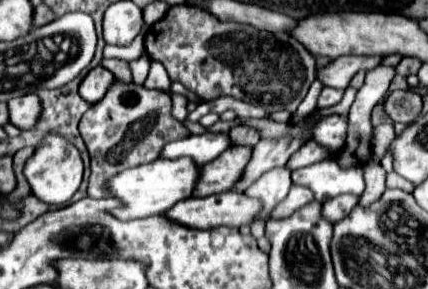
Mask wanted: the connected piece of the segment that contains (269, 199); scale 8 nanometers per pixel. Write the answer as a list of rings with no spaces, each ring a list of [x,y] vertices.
[[[278,167],[268,171],[266,175],[262,175],[260,179],[256,179],[244,193],[248,197],[256,197],[262,203],[262,209],[256,215],[256,221],[260,219],[268,219],[272,209],[286,199],[288,191],[292,187],[292,179],[290,179],[290,169],[286,167]]]

